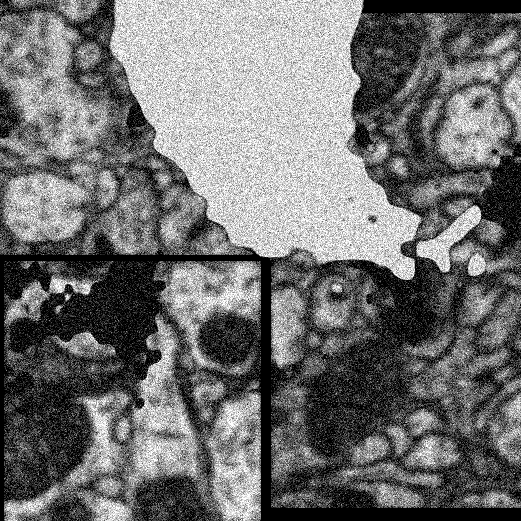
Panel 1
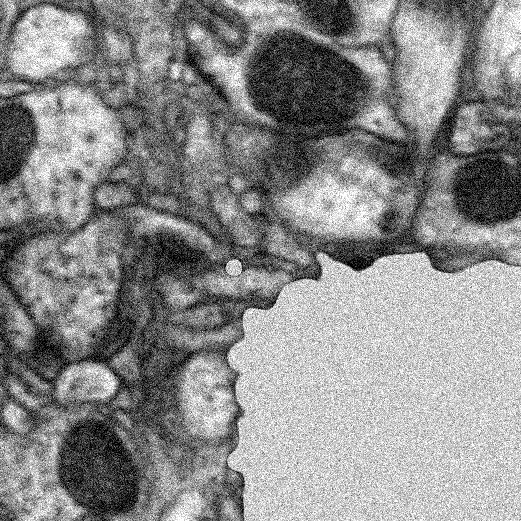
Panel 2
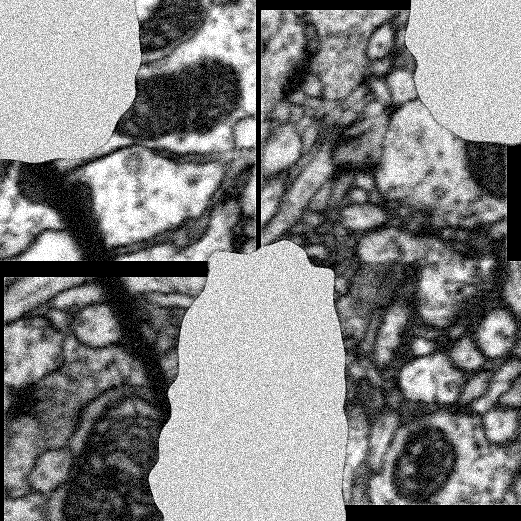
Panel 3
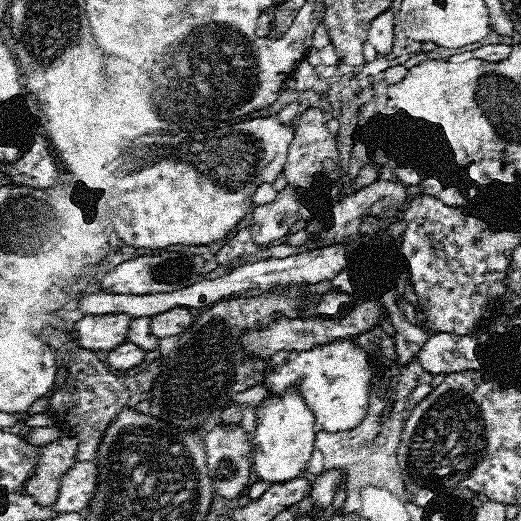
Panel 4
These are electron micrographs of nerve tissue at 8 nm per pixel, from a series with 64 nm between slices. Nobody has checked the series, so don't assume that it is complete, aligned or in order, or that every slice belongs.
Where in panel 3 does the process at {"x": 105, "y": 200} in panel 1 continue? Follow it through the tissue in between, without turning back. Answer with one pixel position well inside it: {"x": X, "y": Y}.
{"x": 380, "y": 45}

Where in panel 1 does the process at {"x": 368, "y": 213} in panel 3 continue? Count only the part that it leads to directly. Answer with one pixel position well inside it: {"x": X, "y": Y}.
{"x": 88, "y": 54}

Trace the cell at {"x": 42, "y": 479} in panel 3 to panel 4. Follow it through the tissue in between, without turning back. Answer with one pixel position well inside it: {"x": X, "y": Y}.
{"x": 78, "y": 486}

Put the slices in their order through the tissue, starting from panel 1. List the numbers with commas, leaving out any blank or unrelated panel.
1, 4, 2, 3

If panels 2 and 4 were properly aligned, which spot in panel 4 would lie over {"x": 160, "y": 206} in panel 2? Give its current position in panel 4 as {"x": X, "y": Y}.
{"x": 357, "y": 187}

